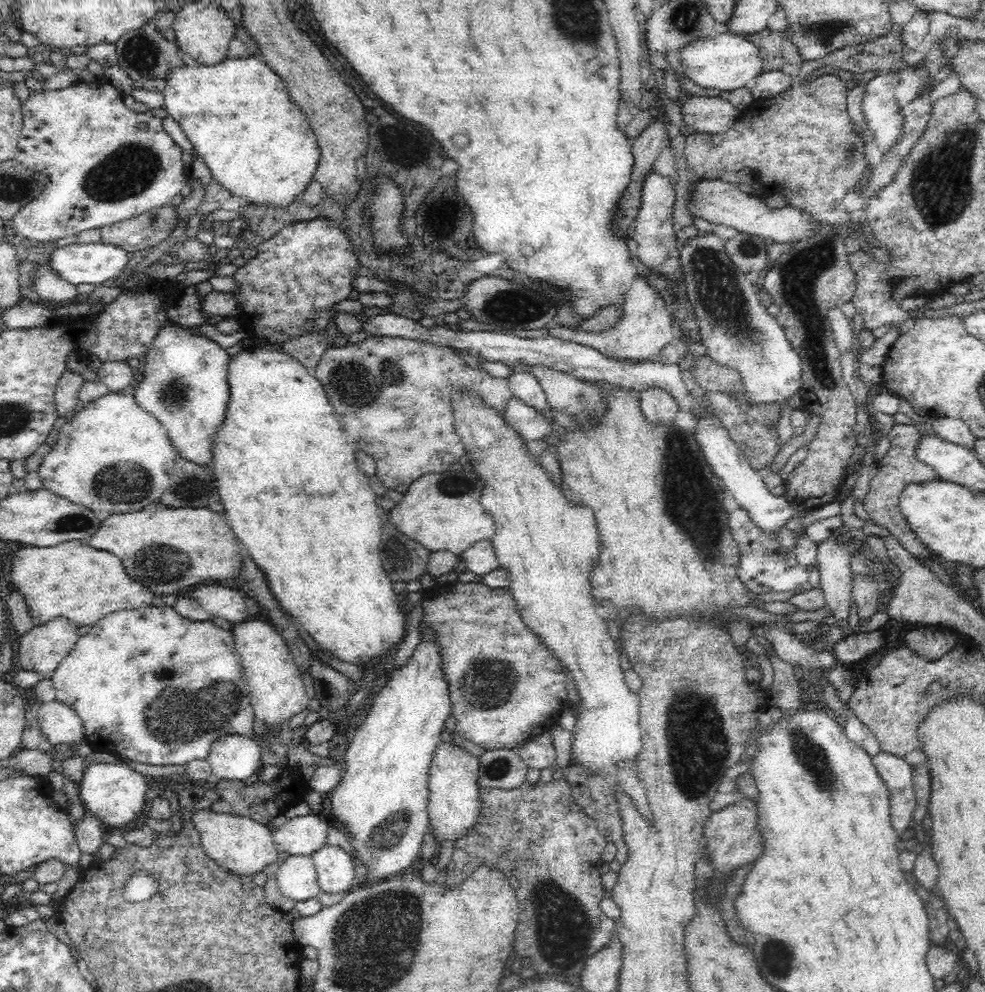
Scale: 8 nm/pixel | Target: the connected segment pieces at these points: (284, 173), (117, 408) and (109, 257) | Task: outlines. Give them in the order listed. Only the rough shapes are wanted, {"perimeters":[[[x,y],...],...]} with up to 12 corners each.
{"perimeters":[[[247,55],[171,69],[163,108],[213,182],[285,209],[320,164]],[[134,395],[64,424],[44,489],[102,520],[160,501],[178,457]],[[115,244],[52,248],[48,267],[68,283],[100,285],[127,269]]]}

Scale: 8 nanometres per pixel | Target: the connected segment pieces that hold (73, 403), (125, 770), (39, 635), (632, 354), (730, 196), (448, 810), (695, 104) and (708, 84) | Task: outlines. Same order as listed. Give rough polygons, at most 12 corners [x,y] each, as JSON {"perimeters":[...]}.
{"perimeters":[[[62,373],[55,390],[58,417],[72,415],[82,404],[80,373]],[[92,763],[78,784],[86,813],[124,830],[146,806],[147,780]],[[62,616],[18,644],[22,671],[50,679],[81,638]],[[645,278],[623,297],[622,322],[572,342],[626,363],[660,361],[672,316]],[[720,178],[696,186],[688,212],[780,244],[818,223],[798,207],[768,208]],[[439,744],[427,777],[439,848],[481,811],[479,759]],[[699,95],[681,106],[687,128],[718,135],[741,113],[729,101]],[[720,33],[682,48],[688,80],[736,90],[762,74],[758,47]]]}

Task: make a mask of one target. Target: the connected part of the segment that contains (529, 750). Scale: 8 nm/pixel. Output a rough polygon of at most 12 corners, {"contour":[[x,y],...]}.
{"contour":[[550,731],[516,750],[529,768],[554,766],[557,758]]}

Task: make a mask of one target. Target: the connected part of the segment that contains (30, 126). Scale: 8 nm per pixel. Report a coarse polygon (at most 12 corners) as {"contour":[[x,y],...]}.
{"contour":[[105,75],[31,93],[14,230],[53,242],[190,181],[162,119]]}

